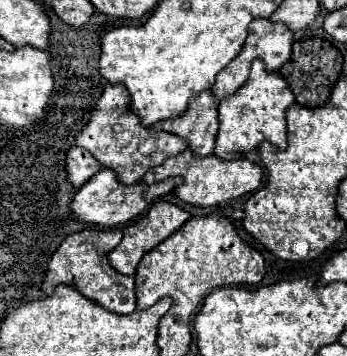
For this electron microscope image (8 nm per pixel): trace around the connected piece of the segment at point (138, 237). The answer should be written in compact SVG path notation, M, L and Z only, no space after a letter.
M167 201L153 203L143 217L139 217L135 223L131 223L129 227L123 229L123 241L109 253L109 263L123 275L135 275L135 269L137 269L141 257L147 251L151 251L153 247L157 247L161 241L165 241L171 233L175 233L189 217L191 215L185 209L181 209L173 203L167 203Z

